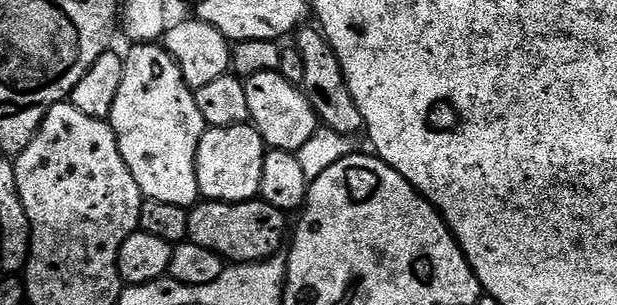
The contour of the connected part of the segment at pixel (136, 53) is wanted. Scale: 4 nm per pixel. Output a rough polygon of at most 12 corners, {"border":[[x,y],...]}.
{"border":[[159,43],[124,56],[110,117],[145,198],[191,209],[206,131]]}

